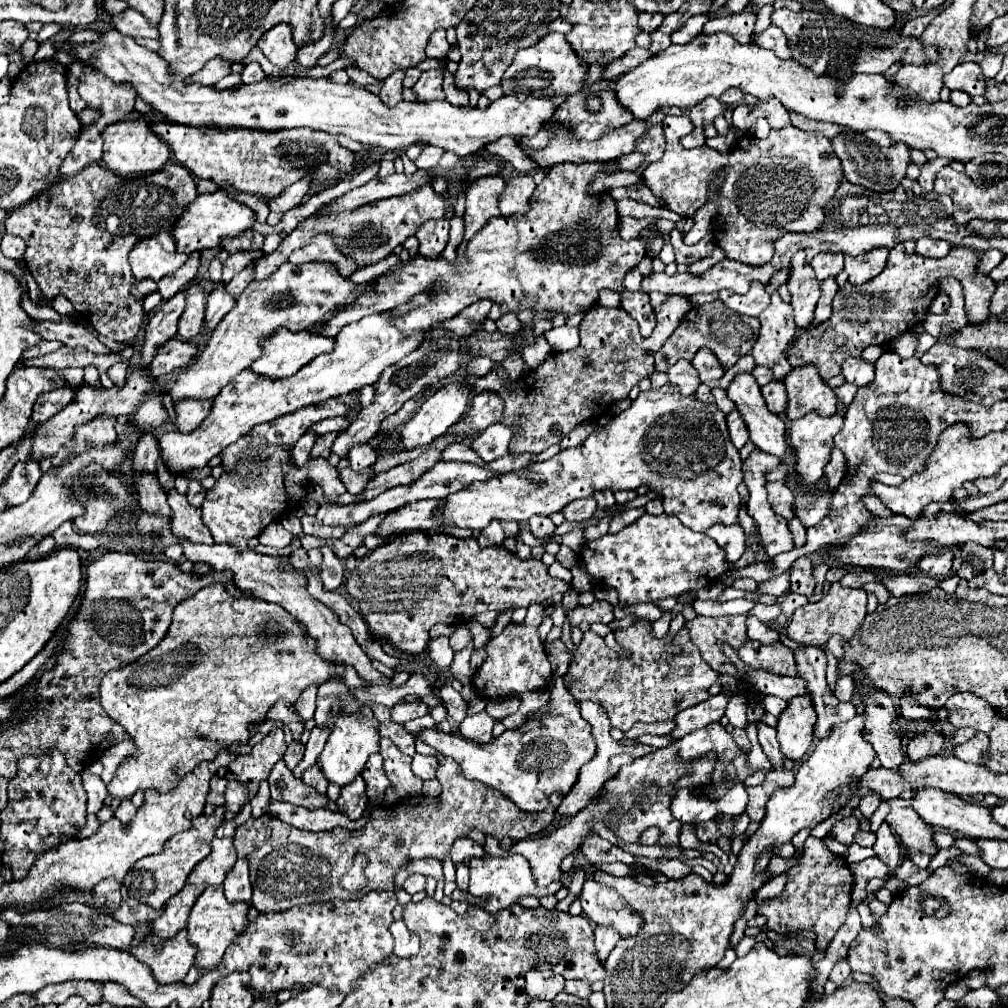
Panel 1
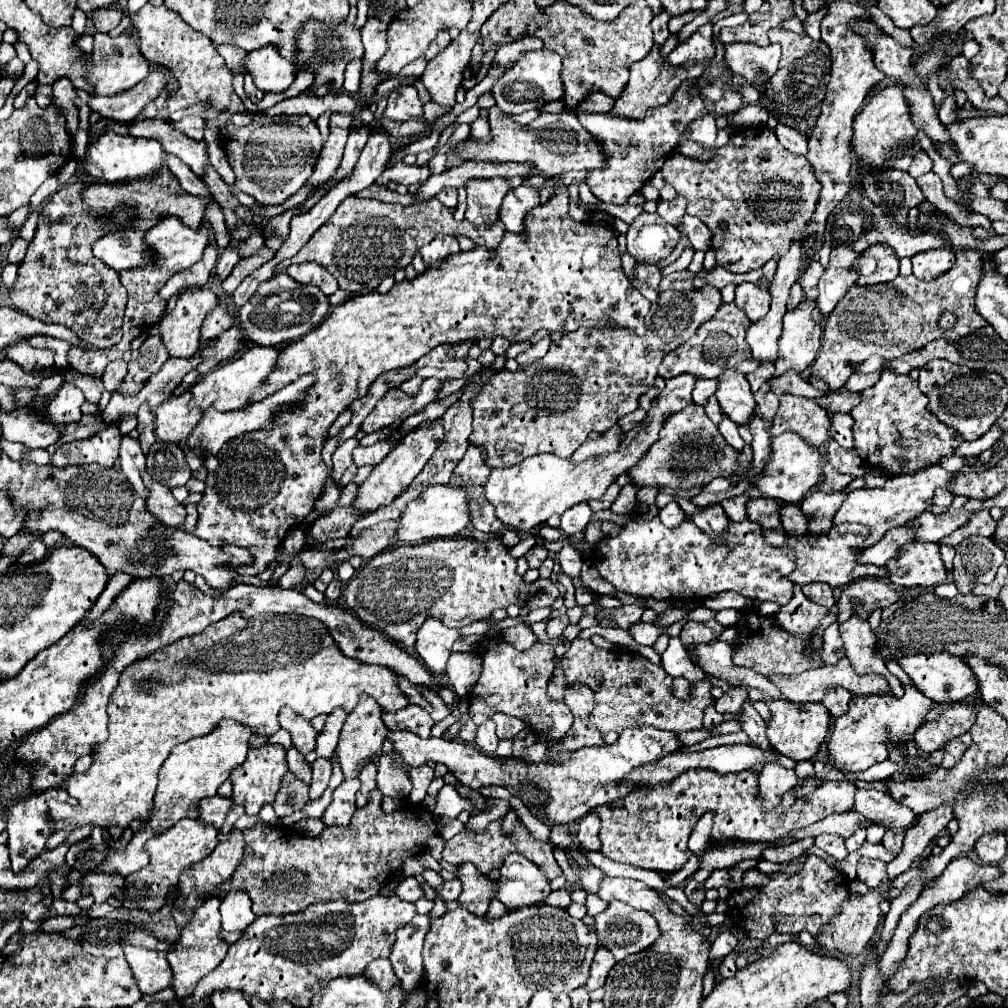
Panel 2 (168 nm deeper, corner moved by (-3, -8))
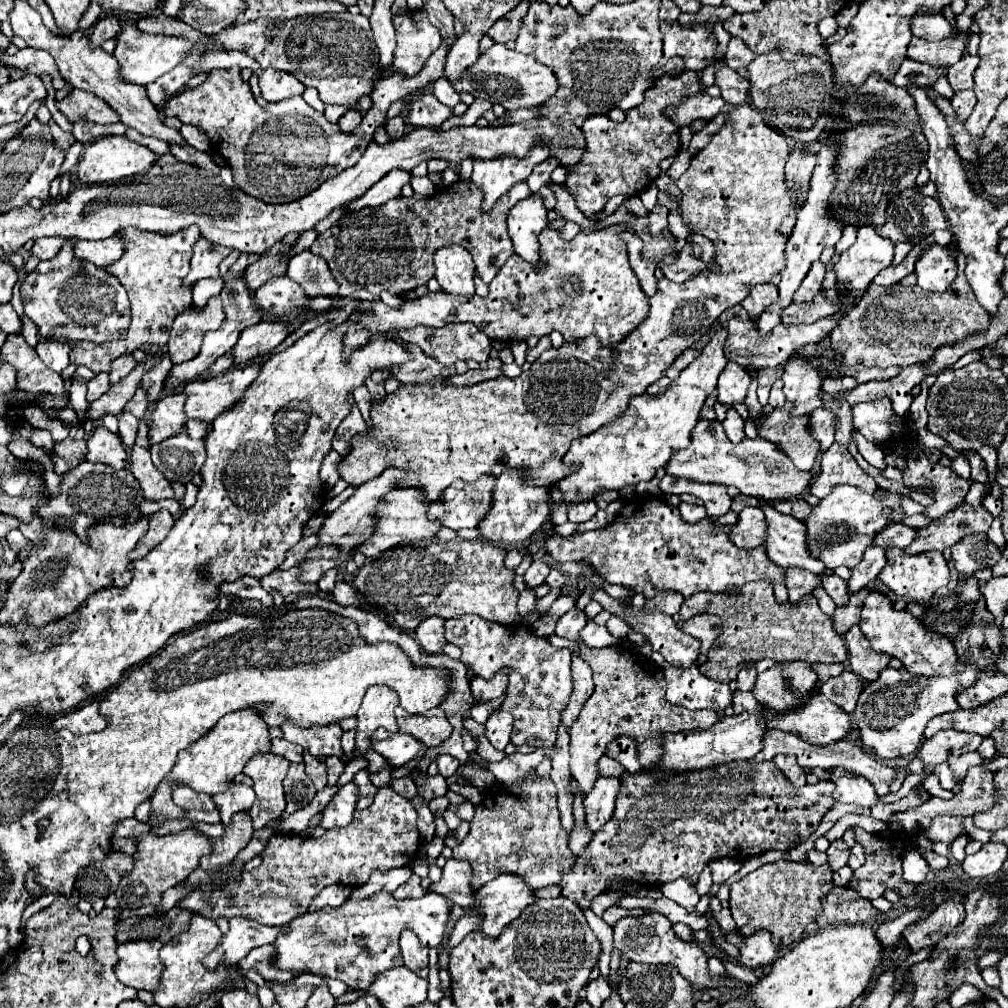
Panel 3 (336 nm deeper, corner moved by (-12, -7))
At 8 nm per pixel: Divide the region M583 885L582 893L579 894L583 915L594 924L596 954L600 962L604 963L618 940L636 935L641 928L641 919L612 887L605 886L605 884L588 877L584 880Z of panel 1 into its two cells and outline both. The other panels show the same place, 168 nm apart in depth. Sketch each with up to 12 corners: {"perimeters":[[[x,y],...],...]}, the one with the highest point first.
{"perimeters":[[[584,880],[580,902],[594,925],[636,935],[641,919],[615,889]],[[594,925],[597,957],[604,963],[621,939],[612,925]]]}

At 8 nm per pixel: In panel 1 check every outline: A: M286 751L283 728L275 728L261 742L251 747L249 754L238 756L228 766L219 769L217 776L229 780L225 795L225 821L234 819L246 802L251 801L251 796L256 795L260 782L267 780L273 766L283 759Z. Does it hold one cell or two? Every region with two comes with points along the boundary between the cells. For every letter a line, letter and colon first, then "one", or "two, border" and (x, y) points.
A: two, border (229, 781), (231, 779), (242, 781), (247, 786), (248, 792), (251, 795)

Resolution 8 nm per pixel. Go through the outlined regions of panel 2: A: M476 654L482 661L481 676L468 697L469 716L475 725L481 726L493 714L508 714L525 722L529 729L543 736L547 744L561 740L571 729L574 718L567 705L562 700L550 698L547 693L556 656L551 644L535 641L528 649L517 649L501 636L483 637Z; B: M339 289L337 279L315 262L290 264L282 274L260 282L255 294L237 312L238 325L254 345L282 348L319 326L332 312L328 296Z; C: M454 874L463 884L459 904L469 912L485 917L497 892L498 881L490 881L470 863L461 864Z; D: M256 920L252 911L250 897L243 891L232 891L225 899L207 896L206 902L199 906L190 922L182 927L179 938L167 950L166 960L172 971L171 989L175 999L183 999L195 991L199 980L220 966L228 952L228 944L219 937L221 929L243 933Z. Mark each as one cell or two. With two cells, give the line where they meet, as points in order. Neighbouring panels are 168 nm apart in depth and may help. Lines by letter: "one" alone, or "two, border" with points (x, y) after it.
A: one
B: two, border (284, 272), (300, 283), (316, 285), (327, 296)
C: one
D: two, border (221, 900), (219, 912), (220, 926), (222, 928)

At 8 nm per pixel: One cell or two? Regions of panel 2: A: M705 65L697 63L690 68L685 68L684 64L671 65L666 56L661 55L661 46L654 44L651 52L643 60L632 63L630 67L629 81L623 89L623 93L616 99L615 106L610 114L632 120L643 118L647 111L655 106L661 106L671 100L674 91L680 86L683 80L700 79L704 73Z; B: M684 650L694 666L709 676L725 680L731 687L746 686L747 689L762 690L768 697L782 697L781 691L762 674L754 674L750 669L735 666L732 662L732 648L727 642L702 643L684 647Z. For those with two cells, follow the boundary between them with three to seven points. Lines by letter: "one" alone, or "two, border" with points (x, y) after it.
A: one
B: one

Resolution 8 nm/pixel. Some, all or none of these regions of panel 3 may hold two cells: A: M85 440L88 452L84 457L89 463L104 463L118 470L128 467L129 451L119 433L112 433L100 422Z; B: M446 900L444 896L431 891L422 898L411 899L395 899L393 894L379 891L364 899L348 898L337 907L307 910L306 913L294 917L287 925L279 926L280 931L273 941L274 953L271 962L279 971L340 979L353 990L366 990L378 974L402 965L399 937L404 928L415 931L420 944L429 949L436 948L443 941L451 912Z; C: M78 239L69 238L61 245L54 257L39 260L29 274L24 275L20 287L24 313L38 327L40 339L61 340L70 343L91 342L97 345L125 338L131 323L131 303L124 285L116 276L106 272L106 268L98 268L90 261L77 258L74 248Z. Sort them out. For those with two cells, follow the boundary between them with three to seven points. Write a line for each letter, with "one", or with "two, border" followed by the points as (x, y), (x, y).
A: one
B: one
C: one

